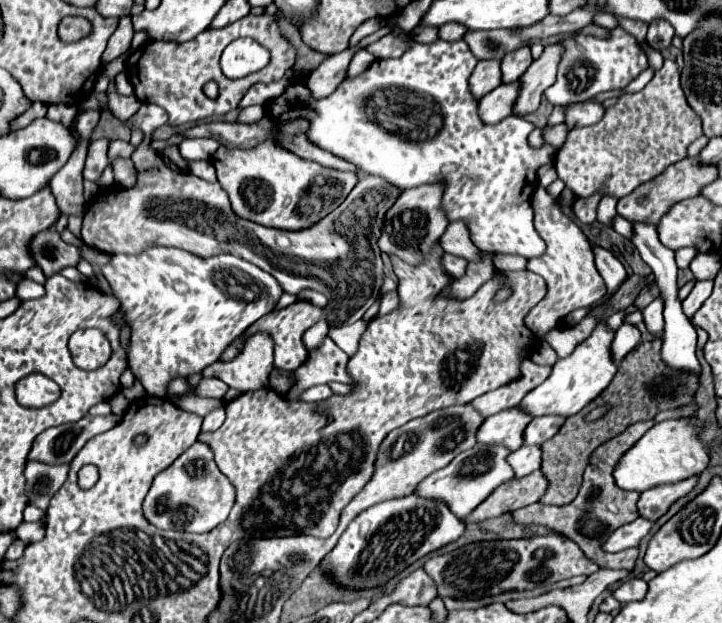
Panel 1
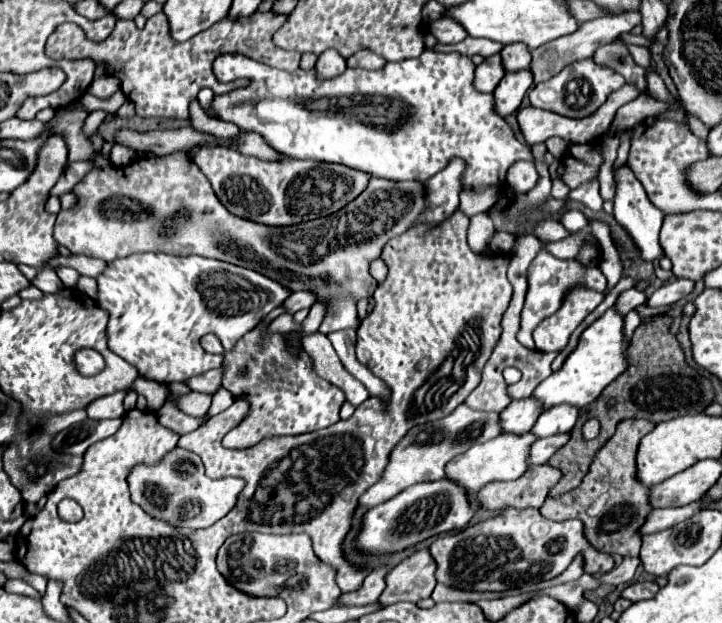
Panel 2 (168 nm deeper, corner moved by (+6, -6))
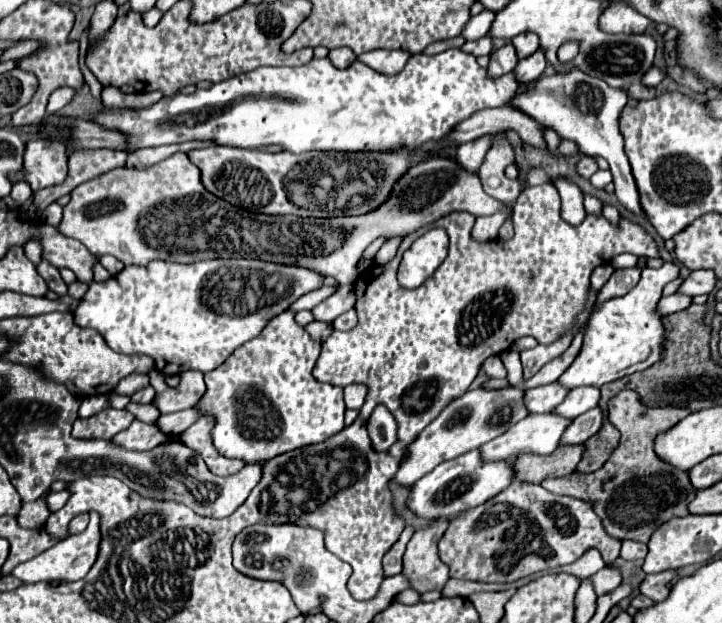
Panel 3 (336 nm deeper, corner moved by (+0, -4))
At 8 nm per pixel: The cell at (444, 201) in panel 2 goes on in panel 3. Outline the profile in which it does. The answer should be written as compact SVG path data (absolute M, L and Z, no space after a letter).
M478 138L478 140L466 142L456 150L456 162L468 172L478 172L488 148L490 148L490 138Z

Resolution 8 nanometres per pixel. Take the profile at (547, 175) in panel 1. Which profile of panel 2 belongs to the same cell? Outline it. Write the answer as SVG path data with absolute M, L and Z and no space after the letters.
M530 160L514 162L506 172L506 184L518 194L526 194L536 186L536 182L538 182L538 172L534 168L534 162Z

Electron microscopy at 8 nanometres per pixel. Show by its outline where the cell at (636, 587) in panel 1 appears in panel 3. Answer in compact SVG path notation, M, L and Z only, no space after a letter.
M668 570L668 572L660 572L660 574L648 574L644 578L644 582L640 584L640 594L652 598L654 602L662 602L664 598L668 597L670 592L669 585L674 578L674 570Z

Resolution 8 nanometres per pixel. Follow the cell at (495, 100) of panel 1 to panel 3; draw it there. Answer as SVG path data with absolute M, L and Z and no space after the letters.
M536 50L532 56L518 62L518 66L514 68L514 76L520 84L530 84L532 80L540 78L544 70L546 70L546 58L542 50Z

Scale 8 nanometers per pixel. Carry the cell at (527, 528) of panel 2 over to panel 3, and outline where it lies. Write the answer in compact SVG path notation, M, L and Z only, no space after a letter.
M512 482L498 496L450 520L438 554L450 568L450 578L476 582L516 582L524 576L552 570L578 560L588 548L598 548L610 566L620 556L622 542L610 538L588 502L554 496L542 486Z

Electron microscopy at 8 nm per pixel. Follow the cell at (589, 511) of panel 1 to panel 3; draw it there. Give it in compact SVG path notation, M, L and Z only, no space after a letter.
M624 390L620 394L616 394L610 402L608 402L608 420L620 430L620 444L618 448L612 452L612 456L608 458L608 462L592 472L592 474L568 474L562 478L550 478L544 480L542 486L546 490L550 490L552 494L564 494L564 496L572 496L572 498L580 498L584 502L590 502L594 512L600 516L604 530L618 540L636 540L636 542L648 542L650 536L654 534L654 530L668 522L674 516L686 516L686 504L694 498L694 488L688 480L688 472L676 470L664 462L660 462L660 458L654 454L654 438L656 434L672 428L674 424L678 424L684 416L688 416L690 410L688 408L674 408L674 406L666 406L666 408L648 408L644 404L640 404L638 394L632 390Z

